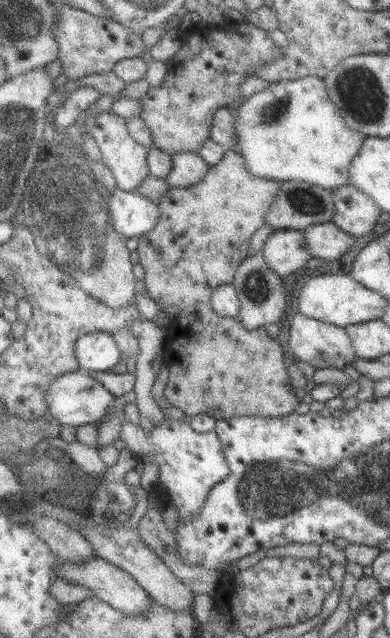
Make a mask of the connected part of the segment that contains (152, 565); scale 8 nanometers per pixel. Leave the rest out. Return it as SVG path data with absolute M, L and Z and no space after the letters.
M139 486L132 490L136 499L134 511L129 519L117 525L117 530L105 530L105 528L95 526L89 513L81 514L85 517L85 522L81 522L73 528L83 535L83 539L91 545L95 557L107 560L107 562L127 572L155 602L174 611L185 609L192 612L193 593L169 571L169 568L137 536L137 523L139 523L148 508L148 492Z

